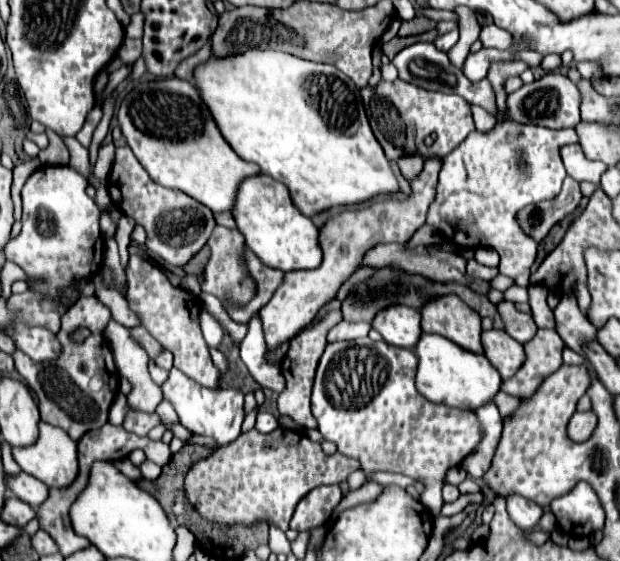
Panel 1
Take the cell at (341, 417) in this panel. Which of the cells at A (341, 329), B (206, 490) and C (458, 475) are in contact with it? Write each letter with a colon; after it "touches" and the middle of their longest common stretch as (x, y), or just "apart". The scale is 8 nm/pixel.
A: touches (348, 340)
B: touches (352, 457)
C: touches (447, 471)

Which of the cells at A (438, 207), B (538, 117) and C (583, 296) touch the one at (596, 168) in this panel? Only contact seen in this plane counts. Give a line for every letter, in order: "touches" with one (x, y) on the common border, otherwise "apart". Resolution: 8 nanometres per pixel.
A: touches (561, 157)
B: apart
C: apart

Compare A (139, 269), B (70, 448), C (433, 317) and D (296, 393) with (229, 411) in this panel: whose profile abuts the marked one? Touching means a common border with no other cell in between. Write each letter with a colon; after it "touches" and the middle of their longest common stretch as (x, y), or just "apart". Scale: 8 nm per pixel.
A: touches (193, 379)
B: apart
C: apart
D: apart

